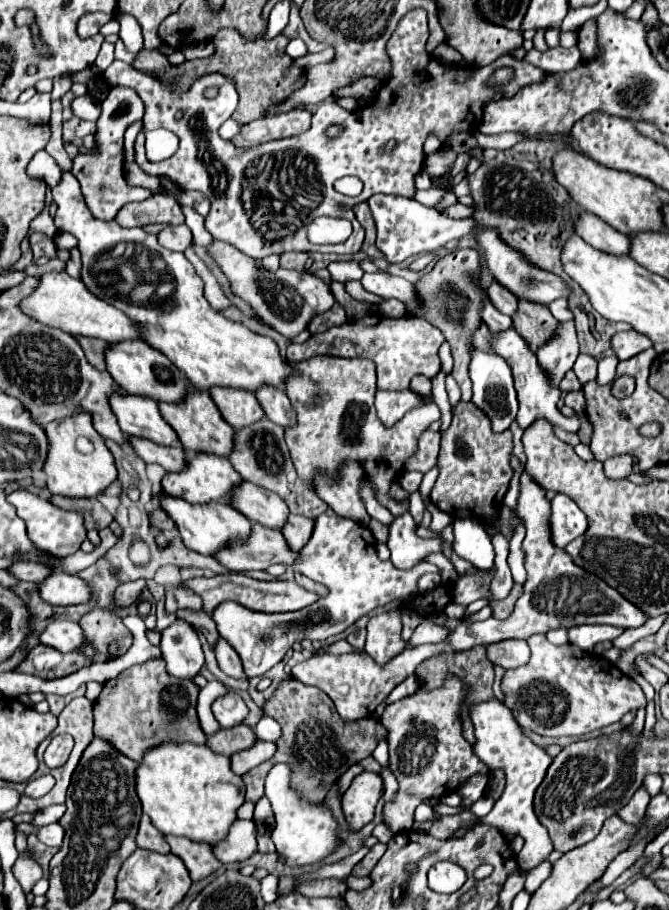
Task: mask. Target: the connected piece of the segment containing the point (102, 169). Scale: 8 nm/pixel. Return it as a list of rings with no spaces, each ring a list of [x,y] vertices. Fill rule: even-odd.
[[[114,87],[108,91],[106,99],[100,103],[102,105],[102,113],[96,121],[96,135],[94,135],[94,151],[92,153],[80,153],[72,159],[72,173],[74,177],[80,181],[84,199],[88,203],[88,209],[92,211],[94,217],[100,217],[104,221],[112,221],[118,213],[118,209],[126,203],[132,201],[144,201],[148,199],[152,193],[144,187],[134,187],[128,185],[126,177],[124,177],[124,131],[134,123],[142,119],[144,113],[144,105],[142,99],[138,97],[138,93],[134,93],[134,89],[130,87]]]

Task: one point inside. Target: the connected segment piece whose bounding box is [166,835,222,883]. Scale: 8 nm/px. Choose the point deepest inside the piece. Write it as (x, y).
(198, 857)

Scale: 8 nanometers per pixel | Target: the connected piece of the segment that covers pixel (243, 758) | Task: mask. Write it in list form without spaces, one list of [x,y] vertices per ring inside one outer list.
[[[258,741],[254,747],[240,751],[232,757],[232,771],[236,775],[244,775],[252,767],[268,761],[276,753],[276,743],[274,741]]]

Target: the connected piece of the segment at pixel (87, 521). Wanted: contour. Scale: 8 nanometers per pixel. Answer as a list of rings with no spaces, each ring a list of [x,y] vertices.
[[[52,495],[50,503],[54,503],[60,509],[76,511],[78,515],[82,515],[84,517],[84,527],[88,531],[92,531],[92,529],[100,531],[114,521],[114,517],[106,511],[106,507],[98,499],[68,499],[68,497]]]

